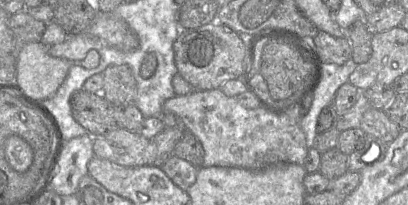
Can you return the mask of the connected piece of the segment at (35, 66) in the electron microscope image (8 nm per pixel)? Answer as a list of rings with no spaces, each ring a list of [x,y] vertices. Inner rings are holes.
[[[42,43],[18,47],[16,81],[30,96],[42,100],[53,97],[66,79],[71,62],[53,57]]]

